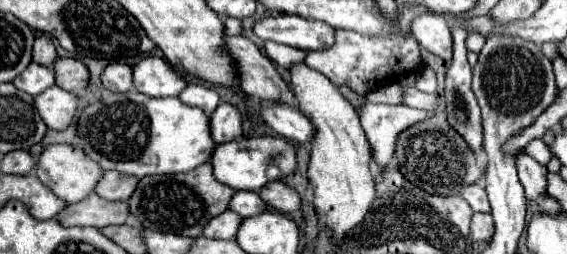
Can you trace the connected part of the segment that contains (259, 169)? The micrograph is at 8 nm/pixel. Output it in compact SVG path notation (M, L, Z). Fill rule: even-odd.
M257 136L243 138L219 144L211 156L213 174L219 182L231 186L233 190L251 190L259 192L265 184L289 176L297 166L297 144L287 142L287 138L279 136Z

